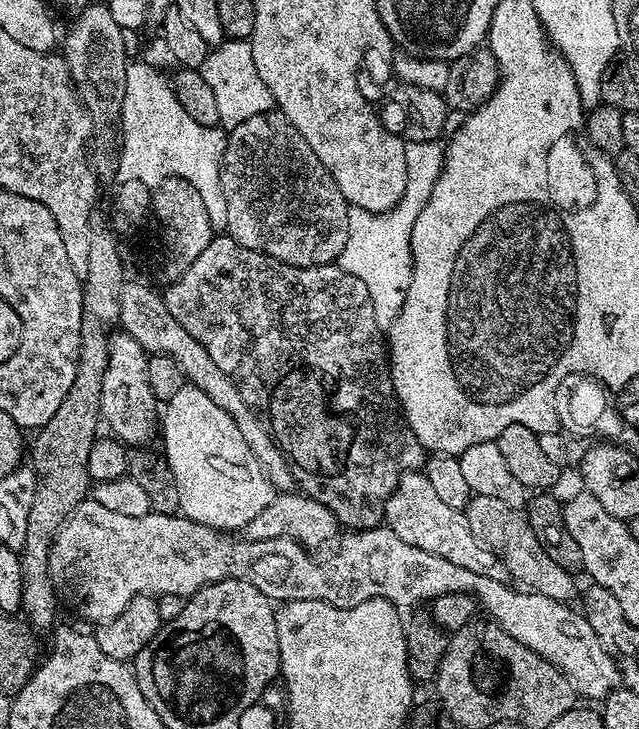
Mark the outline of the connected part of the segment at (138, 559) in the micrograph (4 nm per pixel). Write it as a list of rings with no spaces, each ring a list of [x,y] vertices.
[[[85,498],[66,517],[58,530],[52,548],[48,551],[48,565],[57,593],[63,599],[65,596],[86,619],[93,620],[93,625],[96,626],[118,618],[118,614],[122,614],[122,610],[126,610],[126,606],[136,596],[159,598],[174,594],[187,598],[193,596],[199,588],[219,580],[250,582],[258,586],[258,590],[262,590],[262,594],[266,594],[273,602],[321,600],[336,608],[353,608],[367,600],[382,598],[401,610],[408,610],[413,606],[423,605],[420,604],[423,600],[435,602],[447,592],[470,592],[475,596],[477,605],[483,611],[485,608],[489,612],[487,615],[491,623],[506,630],[506,634],[510,634],[514,642],[522,642],[522,646],[546,658],[546,662],[553,664],[568,677],[572,687],[583,699],[585,696],[588,700],[602,702],[612,691],[621,687],[622,676],[620,680],[620,668],[612,657],[613,653],[601,642],[598,634],[594,634],[594,626],[590,626],[583,611],[576,609],[575,612],[571,603],[555,601],[554,598],[544,597],[538,592],[521,590],[511,583],[486,578],[474,570],[466,570],[466,566],[454,566],[454,562],[446,562],[446,558],[438,558],[438,554],[430,554],[418,546],[410,546],[410,542],[402,542],[402,538],[398,538],[398,534],[394,534],[394,530],[387,526],[345,531],[335,541],[334,547],[336,549],[325,560],[315,560],[312,557],[315,555],[303,544],[296,540],[287,540],[285,536],[250,540],[240,534],[229,534],[227,531],[199,524],[183,514],[167,516],[161,512],[150,511],[144,517],[131,517],[108,510],[95,500]]]

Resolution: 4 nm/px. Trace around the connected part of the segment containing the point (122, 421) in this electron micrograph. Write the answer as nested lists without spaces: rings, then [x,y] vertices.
[[[116,330],[108,337],[108,361],[106,372],[102,374],[102,390],[100,391],[100,414],[109,424],[111,435],[115,436],[125,446],[148,446],[158,436],[158,401],[156,395],[150,390],[150,382],[146,378],[146,366],[149,353],[145,352],[130,334]]]

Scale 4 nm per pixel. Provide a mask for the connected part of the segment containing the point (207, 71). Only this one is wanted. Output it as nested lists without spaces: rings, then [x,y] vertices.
[[[225,39],[223,44],[213,47],[209,51],[206,62],[198,70],[210,90],[214,90],[214,98],[218,102],[218,118],[225,129],[230,130],[246,118],[254,118],[254,114],[273,111],[272,95],[258,75],[258,66],[254,66],[252,45],[248,40]]]

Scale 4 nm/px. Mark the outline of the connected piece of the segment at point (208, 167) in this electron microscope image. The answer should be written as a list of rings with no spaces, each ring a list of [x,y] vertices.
[[[143,62],[129,63],[126,70],[122,110],[118,121],[118,159],[114,164],[114,176],[117,176],[116,180],[120,182],[126,179],[137,179],[151,190],[159,188],[164,180],[177,176],[179,180],[185,180],[194,186],[194,190],[198,190],[202,202],[206,202],[206,214],[210,214],[213,229],[227,229],[226,202],[222,198],[220,189],[220,163],[226,139],[225,129],[222,129],[223,127],[220,126],[211,128],[194,122],[194,118],[190,118],[190,114],[182,110],[182,102],[178,102],[174,94],[171,79],[161,69]]]

